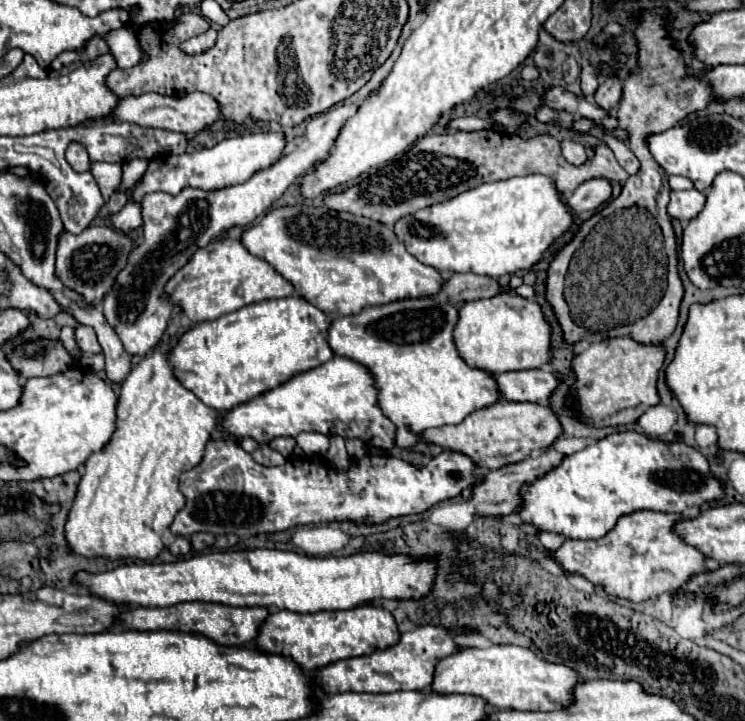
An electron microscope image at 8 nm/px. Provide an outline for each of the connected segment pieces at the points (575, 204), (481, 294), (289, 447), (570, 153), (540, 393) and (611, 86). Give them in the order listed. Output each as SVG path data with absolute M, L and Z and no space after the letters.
M594 178L594 180L586 180L584 184L580 184L576 192L566 198L566 204L576 214L580 214L580 212L594 212L610 198L612 198L612 184L604 178Z
M472 272L448 276L442 290L448 292L450 302L468 302L468 300L480 300L480 298L492 298L492 296L502 294L502 292L516 294L516 290L512 290L508 286L500 286L498 280L494 280L490 276L472 274Z
M274 438L274 440L270 442L270 446L272 446L274 450L278 450L280 454L284 454L286 458L290 458L296 442L294 442L294 438Z
M562 140L562 154L570 164L582 164L586 160L586 150L576 140Z
M522 370L522 372L502 372L496 374L502 398L510 402L550 402L550 394L560 386L562 378L558 378L552 370Z
M610 74L606 80L602 80L600 88L594 94L594 100L598 106L612 110L620 102L620 94L622 94L622 80L616 74Z

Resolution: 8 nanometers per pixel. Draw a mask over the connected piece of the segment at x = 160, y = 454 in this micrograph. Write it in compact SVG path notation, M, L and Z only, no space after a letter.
M180 334L160 342L158 348L154 348L130 370L120 388L116 412L118 428L110 444L106 444L102 452L94 452L84 464L84 474L64 526L66 542L78 556L108 560L154 560L164 548L162 532L170 528L176 512L184 508L184 494L178 488L178 478L184 470L190 470L202 462L206 444L222 416L218 410L204 406L204 402L200 402L200 398L184 388L174 376L168 354L176 348L176 342L180 342Z

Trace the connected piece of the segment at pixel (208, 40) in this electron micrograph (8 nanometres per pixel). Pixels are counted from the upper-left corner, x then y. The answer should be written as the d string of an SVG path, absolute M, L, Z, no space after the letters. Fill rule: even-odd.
M210 28L206 34L182 42L180 50L184 50L184 54L204 54L204 50L210 50L214 44L216 44L216 30Z

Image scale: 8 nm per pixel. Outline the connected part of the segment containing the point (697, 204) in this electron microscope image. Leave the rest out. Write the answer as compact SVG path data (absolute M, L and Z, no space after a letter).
M674 190L670 194L670 204L668 204L668 214L676 220L692 220L700 210L704 208L706 194L698 190Z

